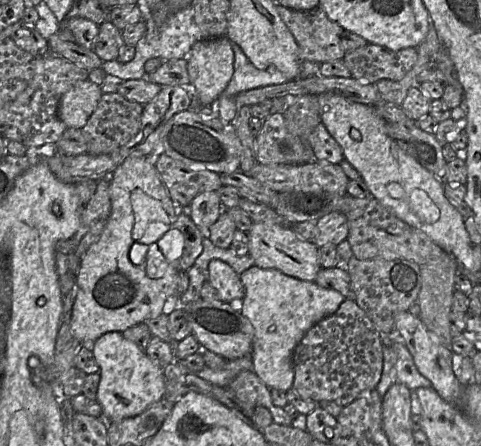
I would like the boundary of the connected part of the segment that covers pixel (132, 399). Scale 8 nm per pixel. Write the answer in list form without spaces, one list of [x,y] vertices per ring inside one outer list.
[[[112,331],[101,335],[92,343],[91,350],[99,366],[97,400],[102,407],[102,417],[105,421],[134,417],[164,398],[166,380],[163,368],[122,332]]]

